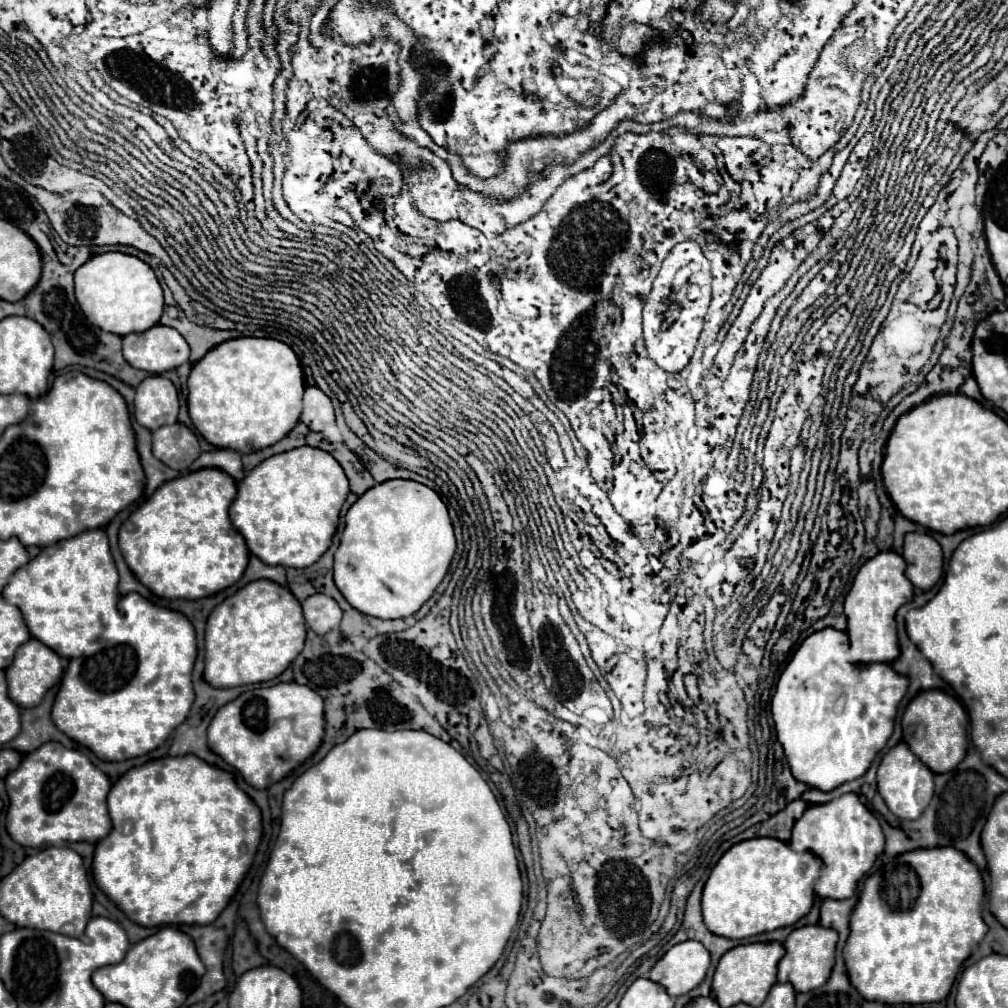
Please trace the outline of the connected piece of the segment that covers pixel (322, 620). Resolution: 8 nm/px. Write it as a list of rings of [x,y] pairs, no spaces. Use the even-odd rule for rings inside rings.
[[[311,595],[301,605],[307,627],[313,629],[317,635],[325,635],[327,631],[339,627],[343,611],[329,595]]]

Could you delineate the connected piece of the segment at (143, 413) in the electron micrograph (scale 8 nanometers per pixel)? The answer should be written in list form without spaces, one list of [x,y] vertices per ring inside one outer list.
[[[149,375],[139,383],[135,395],[135,419],[139,425],[155,431],[163,425],[175,423],[177,413],[177,389],[169,379],[161,375]]]

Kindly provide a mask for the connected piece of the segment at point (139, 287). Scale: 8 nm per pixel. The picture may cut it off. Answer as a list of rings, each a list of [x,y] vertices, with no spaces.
[[[119,251],[95,255],[75,271],[75,297],[95,327],[121,337],[157,325],[163,313],[163,291],[155,271],[139,257]]]

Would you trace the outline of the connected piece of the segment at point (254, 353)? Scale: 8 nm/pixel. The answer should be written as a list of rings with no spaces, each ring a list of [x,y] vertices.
[[[239,337],[213,347],[195,363],[187,387],[189,415],[199,433],[215,447],[249,453],[277,443],[295,427],[305,383],[301,363],[287,343]]]

